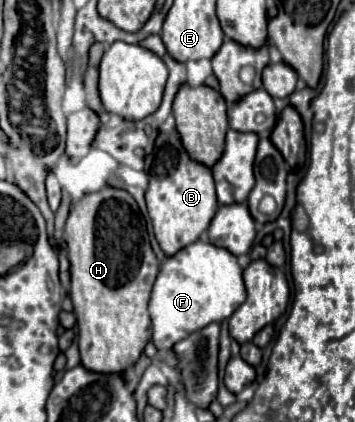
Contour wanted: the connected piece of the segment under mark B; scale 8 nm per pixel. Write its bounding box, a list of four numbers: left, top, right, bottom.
[146,131,218,257]

